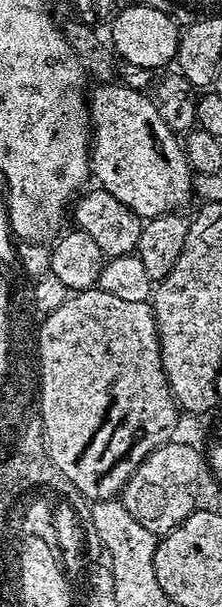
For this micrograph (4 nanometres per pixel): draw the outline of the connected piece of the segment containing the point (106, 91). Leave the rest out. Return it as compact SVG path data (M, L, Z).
M103 82L95 89L92 87L89 92L89 111L91 114L91 176L96 180L98 187L103 188L109 194L113 194L113 198L117 198L117 202L121 202L125 206L129 206L129 210L133 210L135 215L140 218L150 218L153 216L165 216L168 214L178 213L183 210L187 204L187 199L192 199L192 177L193 169L187 163L187 155L183 153L183 145L180 137L169 126L165 126L165 118L161 118L161 114L157 110L154 99L146 91L137 89L129 89L120 82Z

